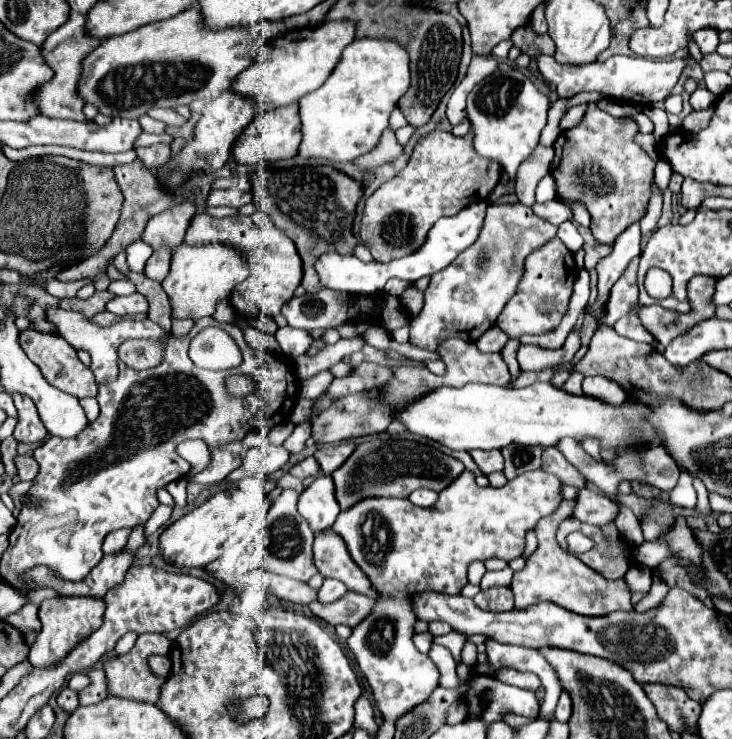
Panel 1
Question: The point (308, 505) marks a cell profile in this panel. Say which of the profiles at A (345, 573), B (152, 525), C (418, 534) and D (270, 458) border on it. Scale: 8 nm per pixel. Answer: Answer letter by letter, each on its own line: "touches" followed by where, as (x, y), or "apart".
A: touches (323, 530)
B: apart
C: touches (336, 519)
D: apart

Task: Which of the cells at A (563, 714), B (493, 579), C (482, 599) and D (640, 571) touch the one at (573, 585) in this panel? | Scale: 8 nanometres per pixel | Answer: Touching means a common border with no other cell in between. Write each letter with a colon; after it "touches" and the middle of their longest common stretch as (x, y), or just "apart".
A: apart
B: touches (512, 579)
C: touches (514, 597)
D: touches (627, 585)

